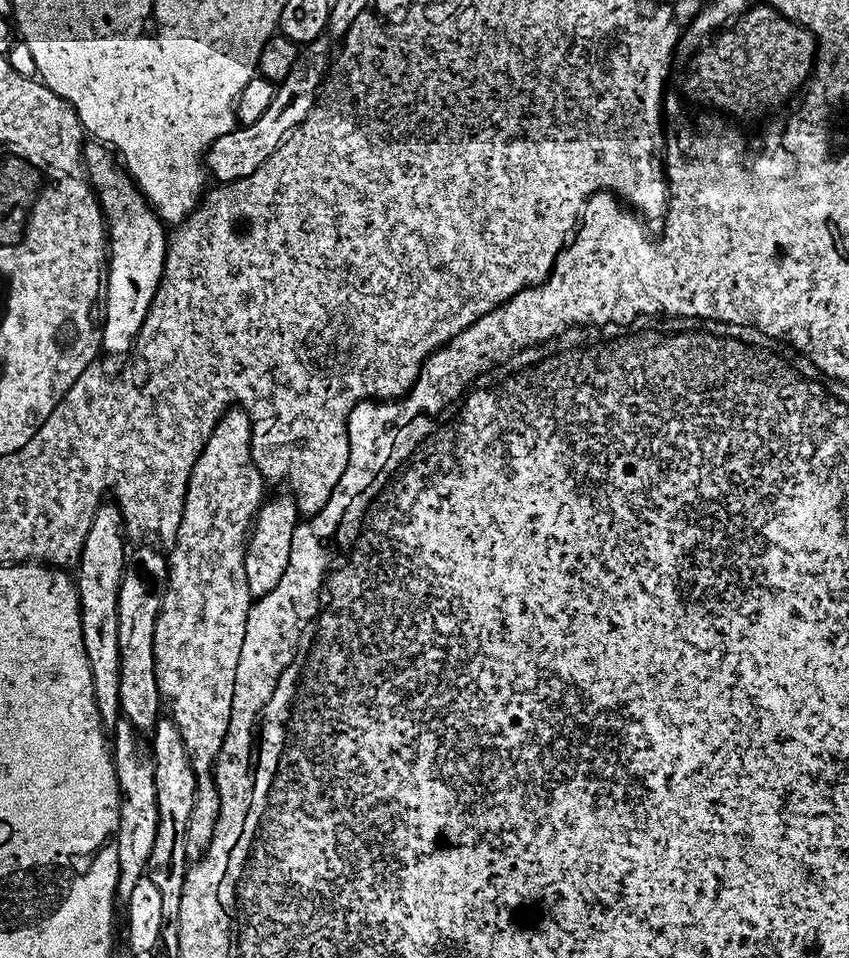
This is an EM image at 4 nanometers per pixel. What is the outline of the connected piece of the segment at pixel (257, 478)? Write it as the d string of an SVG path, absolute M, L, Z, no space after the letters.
M229 410L212 428L210 438L192 467L184 509L180 515L174 539L176 545L167 553L168 579L164 585L162 606L154 626L154 670L158 678L161 701L170 711L170 719L178 726L190 766L196 775L194 810L186 826L186 854L195 862L204 856L210 846L220 813L220 795L216 789L214 769L216 756L222 750L234 702L234 682L238 674L238 658L246 638L248 610L254 603L250 586L246 582L244 553L254 517L265 497L266 481L252 463L252 423L243 410Z

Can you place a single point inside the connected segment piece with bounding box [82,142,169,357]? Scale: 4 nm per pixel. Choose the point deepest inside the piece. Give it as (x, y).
(137, 247)

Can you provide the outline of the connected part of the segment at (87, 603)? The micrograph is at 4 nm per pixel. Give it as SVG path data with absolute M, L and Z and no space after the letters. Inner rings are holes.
M115 502L101 503L92 516L90 530L80 551L78 567L74 572L76 593L80 599L80 621L82 622L82 646L86 646L86 662L90 662L90 678L94 682L94 702L98 706L100 720L105 729L115 728L120 719L118 702L118 594L124 577L124 517ZM109 503L109 504L108 504ZM80 568L80 569L79 569Z

